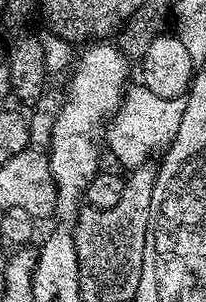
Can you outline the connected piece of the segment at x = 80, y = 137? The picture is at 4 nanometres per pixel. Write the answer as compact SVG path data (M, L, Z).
M91 43L86 46L87 49L83 54L78 54L77 60L74 62L73 68L70 70L69 76L71 76L71 82L67 85L67 98L63 101L63 106L60 107L59 111L54 114L54 121L52 123L52 131L49 142L49 156L51 159L51 170L53 171L53 179L55 180L55 203L57 206L58 216L68 217L68 219L74 218L78 214L81 208L81 198L87 192L87 185L95 178L95 174L100 172L101 165L99 165L99 145L101 149L101 142L104 140L104 125L106 121L114 116L118 111L121 100L124 97L124 90L129 85L127 80L127 65L129 65L128 58L123 56L123 52L119 50L118 44L111 43L111 45L105 45L109 43Z

